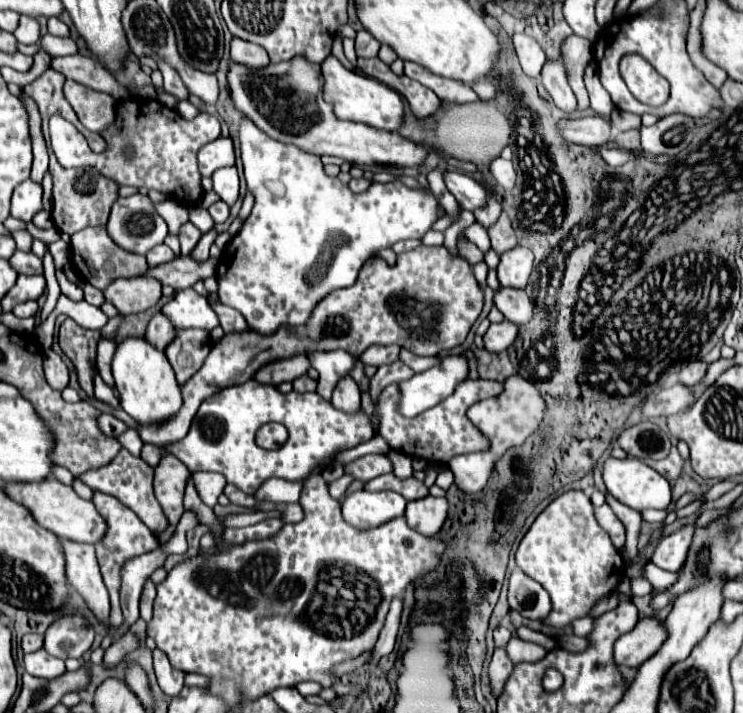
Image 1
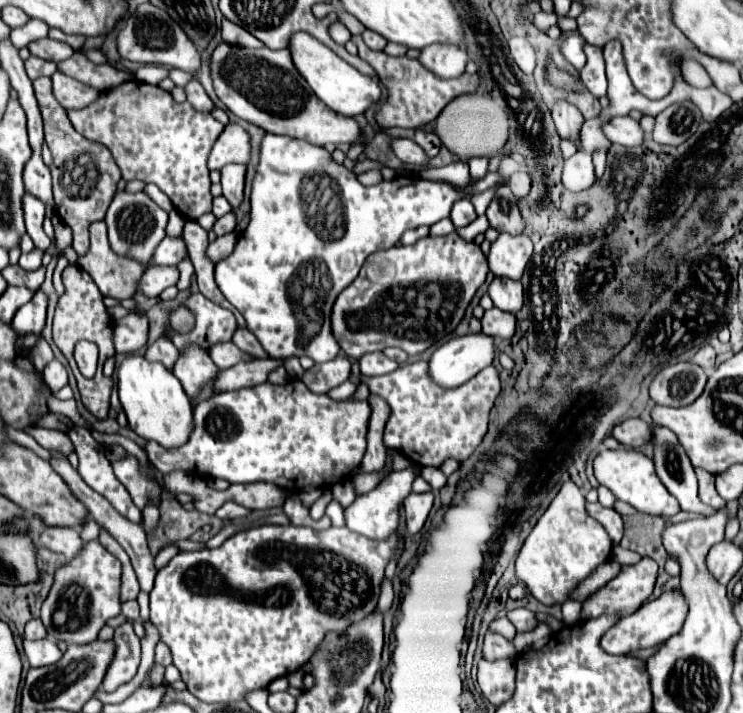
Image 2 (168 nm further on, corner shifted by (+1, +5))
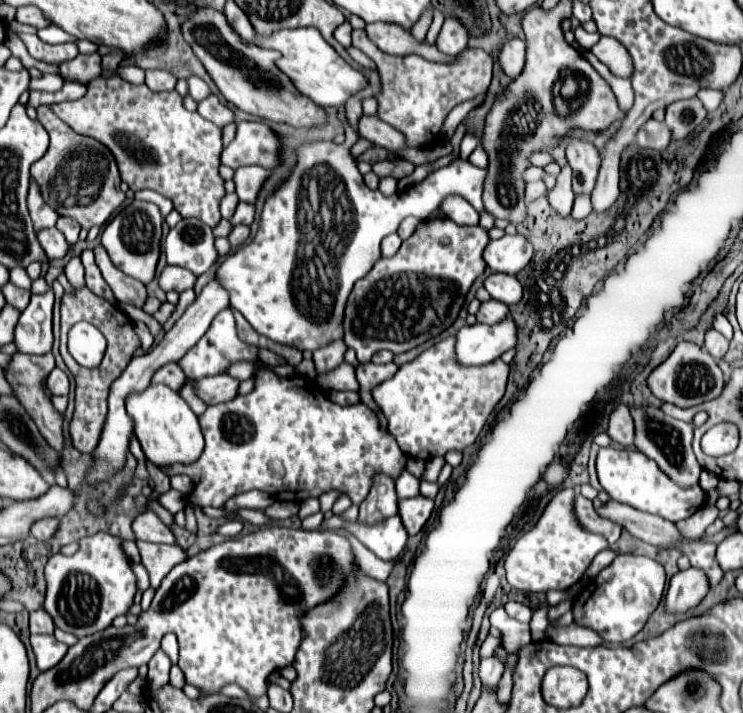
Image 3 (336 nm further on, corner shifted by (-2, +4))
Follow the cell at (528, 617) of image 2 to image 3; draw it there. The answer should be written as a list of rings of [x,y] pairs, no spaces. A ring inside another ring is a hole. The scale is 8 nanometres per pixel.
[[[498,607],[496,611],[492,611],[490,615],[490,623],[492,627],[500,629],[502,633],[502,645],[504,649],[510,653],[518,653],[522,647],[526,647],[530,643],[530,627],[528,623],[518,623],[516,619],[512,619],[504,607]]]

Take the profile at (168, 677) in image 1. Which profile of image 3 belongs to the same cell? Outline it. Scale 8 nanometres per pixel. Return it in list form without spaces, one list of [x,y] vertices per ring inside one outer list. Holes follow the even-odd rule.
[[[168,633],[164,639],[162,639],[162,651],[170,657],[170,661],[176,665],[178,663],[178,641],[176,641],[176,635],[174,633]]]

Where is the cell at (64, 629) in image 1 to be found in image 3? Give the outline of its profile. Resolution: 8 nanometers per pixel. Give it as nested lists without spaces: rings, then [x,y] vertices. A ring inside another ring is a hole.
[[[96,533],[80,539],[80,549],[74,555],[56,553],[48,559],[44,609],[58,629],[76,635],[78,639],[88,637],[104,631],[118,615],[128,611],[136,595],[136,577],[128,567],[128,557],[120,549],[120,543],[118,537]]]

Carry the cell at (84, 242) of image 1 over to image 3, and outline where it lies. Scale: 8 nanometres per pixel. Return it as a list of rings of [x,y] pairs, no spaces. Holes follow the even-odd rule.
[[[100,243],[94,247],[94,255],[96,255],[96,265],[102,271],[104,281],[110,285],[116,301],[124,301],[124,303],[132,303],[136,307],[142,307],[142,303],[146,301],[146,287],[144,287],[144,283],[140,283],[138,279],[122,273],[110,261],[106,249]]]

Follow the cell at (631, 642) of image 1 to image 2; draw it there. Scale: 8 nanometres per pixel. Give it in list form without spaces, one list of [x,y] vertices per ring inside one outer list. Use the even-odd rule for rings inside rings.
[[[667,590],[657,600],[651,600],[647,604],[643,604],[637,612],[633,612],[631,616],[619,620],[613,628],[609,628],[601,636],[599,644],[609,654],[629,654],[633,650],[657,646],[657,644],[665,642],[667,638],[671,638],[673,634],[677,634],[681,630],[687,610],[689,610],[689,604],[687,604],[685,594],[681,590]]]

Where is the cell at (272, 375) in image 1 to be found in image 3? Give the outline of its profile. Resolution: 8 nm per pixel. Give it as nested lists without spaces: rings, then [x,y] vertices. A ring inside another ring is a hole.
[[[220,373],[220,375],[204,377],[196,381],[196,389],[200,391],[200,397],[204,399],[206,405],[216,405],[216,403],[234,399],[238,395],[238,387],[240,387],[240,381],[228,373]]]

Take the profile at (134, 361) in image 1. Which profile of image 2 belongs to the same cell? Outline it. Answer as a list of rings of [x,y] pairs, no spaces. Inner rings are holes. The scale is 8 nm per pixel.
[[[129,354],[117,366],[117,390],[129,428],[143,440],[153,440],[165,448],[179,448],[193,432],[193,406],[177,378],[159,362],[147,362],[139,354]]]

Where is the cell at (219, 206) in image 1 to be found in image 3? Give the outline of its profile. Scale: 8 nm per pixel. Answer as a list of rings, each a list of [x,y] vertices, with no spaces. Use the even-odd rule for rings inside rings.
[[[234,193],[226,195],[226,197],[222,199],[222,203],[220,203],[220,213],[222,213],[222,219],[230,219],[230,217],[232,217],[232,213],[234,213],[234,209],[236,209],[236,205],[238,205],[236,195],[234,195]]]

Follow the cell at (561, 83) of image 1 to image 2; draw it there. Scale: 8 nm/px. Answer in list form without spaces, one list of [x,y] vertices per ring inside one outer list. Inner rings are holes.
[[[559,102],[553,108],[553,120],[557,126],[557,132],[563,140],[569,140],[575,144],[577,150],[581,150],[581,126],[583,126],[583,116],[581,112],[567,102]]]

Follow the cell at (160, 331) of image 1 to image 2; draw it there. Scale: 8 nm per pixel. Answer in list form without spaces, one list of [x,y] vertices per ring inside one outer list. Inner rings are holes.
[[[159,338],[153,346],[147,348],[145,358],[149,358],[149,362],[161,362],[167,370],[173,370],[173,362],[177,362],[177,354],[179,352],[171,340]]]

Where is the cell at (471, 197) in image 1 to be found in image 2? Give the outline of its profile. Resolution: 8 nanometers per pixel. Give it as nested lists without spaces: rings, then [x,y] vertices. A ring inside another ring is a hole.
[[[393,138],[391,140],[391,150],[393,154],[403,160],[405,164],[415,164],[415,166],[421,166],[425,164],[425,160],[429,160],[425,156],[425,152],[413,142],[413,140],[407,140],[407,138]]]

